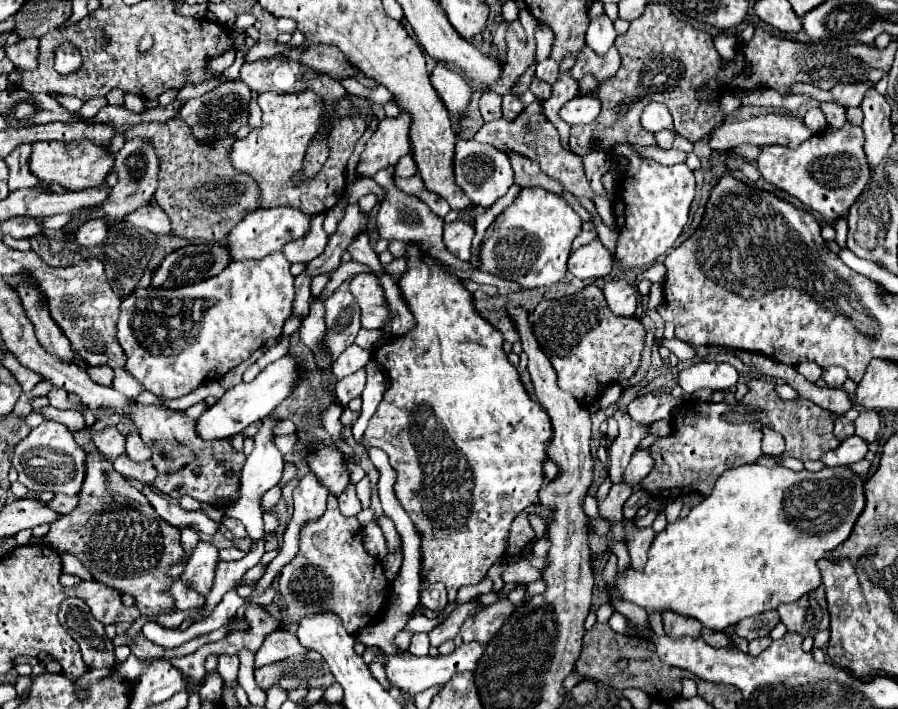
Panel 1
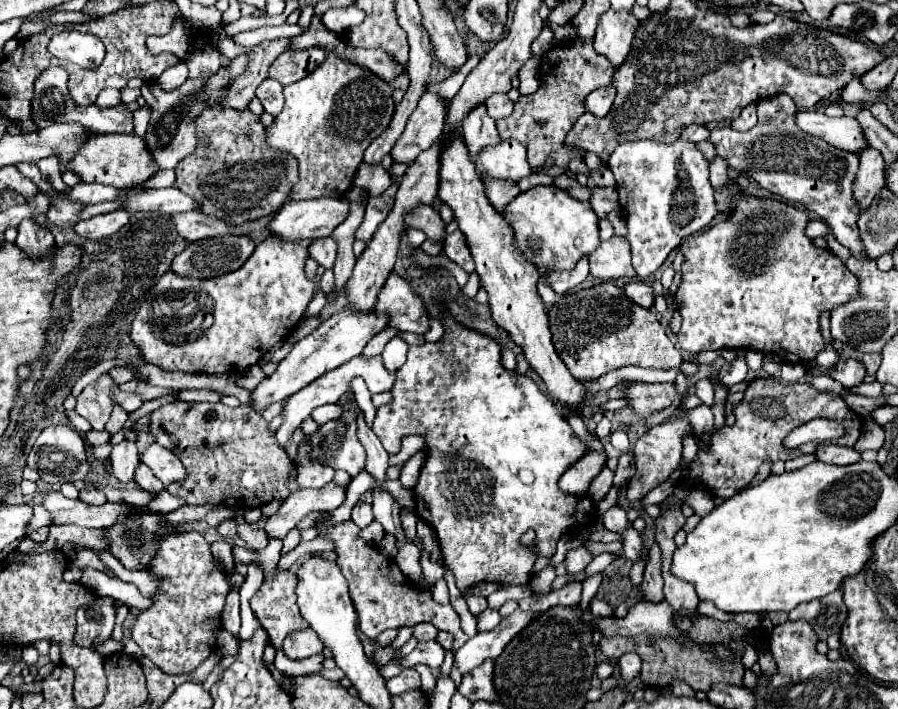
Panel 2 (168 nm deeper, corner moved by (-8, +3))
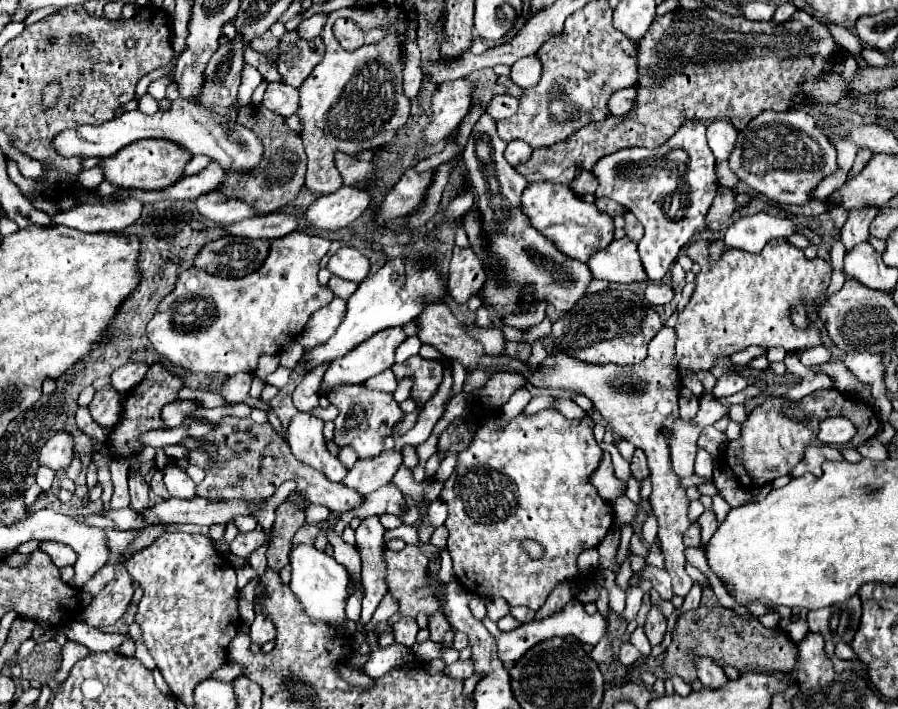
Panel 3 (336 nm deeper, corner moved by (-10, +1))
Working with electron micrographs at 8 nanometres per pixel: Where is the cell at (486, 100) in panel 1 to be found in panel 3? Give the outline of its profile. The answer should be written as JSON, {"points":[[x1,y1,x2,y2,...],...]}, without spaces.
{"points":[[500,94,494,96,486,108,486,112,494,118,494,120,506,120,510,118,518,108,518,98,508,96,508,94]]}

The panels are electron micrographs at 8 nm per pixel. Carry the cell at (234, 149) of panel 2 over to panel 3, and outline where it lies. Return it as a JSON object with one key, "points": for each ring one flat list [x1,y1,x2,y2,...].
{"points":[[248,104,242,106,238,110,238,118,242,126,248,126,248,130,254,130,254,134,262,140,264,146,264,158,260,160,260,170,252,170,252,174,228,174,228,170,224,172,224,186,220,186,220,194,228,194,228,198,240,198,242,202,248,202,248,206,256,206,256,212,260,214,270,214,276,212,278,208,286,206,288,202,292,202,298,192,304,186,304,176,306,176,306,152,302,146,302,140,296,132,292,132,286,124,284,118,274,114,272,110,268,110,266,106,256,106,256,104]]}

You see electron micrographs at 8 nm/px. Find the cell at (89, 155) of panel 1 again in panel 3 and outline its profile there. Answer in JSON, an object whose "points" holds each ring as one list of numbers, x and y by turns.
{"points":[[136,140,108,158,100,158,98,166,104,172,104,180,120,188,140,188,140,190,162,190,172,186,184,170,184,164,190,160,190,152,182,150,168,140]]}

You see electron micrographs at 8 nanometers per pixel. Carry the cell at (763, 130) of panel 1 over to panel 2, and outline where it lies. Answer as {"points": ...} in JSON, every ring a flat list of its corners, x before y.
{"points":[[802,110,796,114,796,122,804,132,826,140,830,146,836,146,840,150,860,154,868,148,868,140,864,138,862,126,856,118,830,118,824,112]]}

